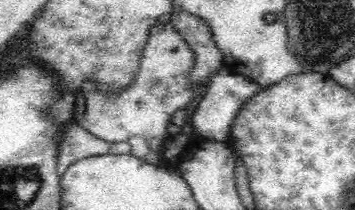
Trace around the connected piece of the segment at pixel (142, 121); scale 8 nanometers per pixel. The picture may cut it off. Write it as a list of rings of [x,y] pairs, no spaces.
[[[157,23],[148,33],[148,40],[143,48],[140,59],[140,72],[134,82],[127,86],[126,90],[113,94],[101,94],[97,86],[93,83],[85,83],[79,93],[75,93],[77,103],[75,103],[75,121],[88,132],[109,142],[119,143],[122,141],[131,144],[131,153],[147,163],[163,163],[163,145],[171,137],[167,132],[167,127],[171,124],[171,117],[176,111],[189,105],[195,97],[195,82],[189,80],[189,73],[195,65],[195,52],[187,45],[181,34],[177,33],[175,26],[171,23]]]

